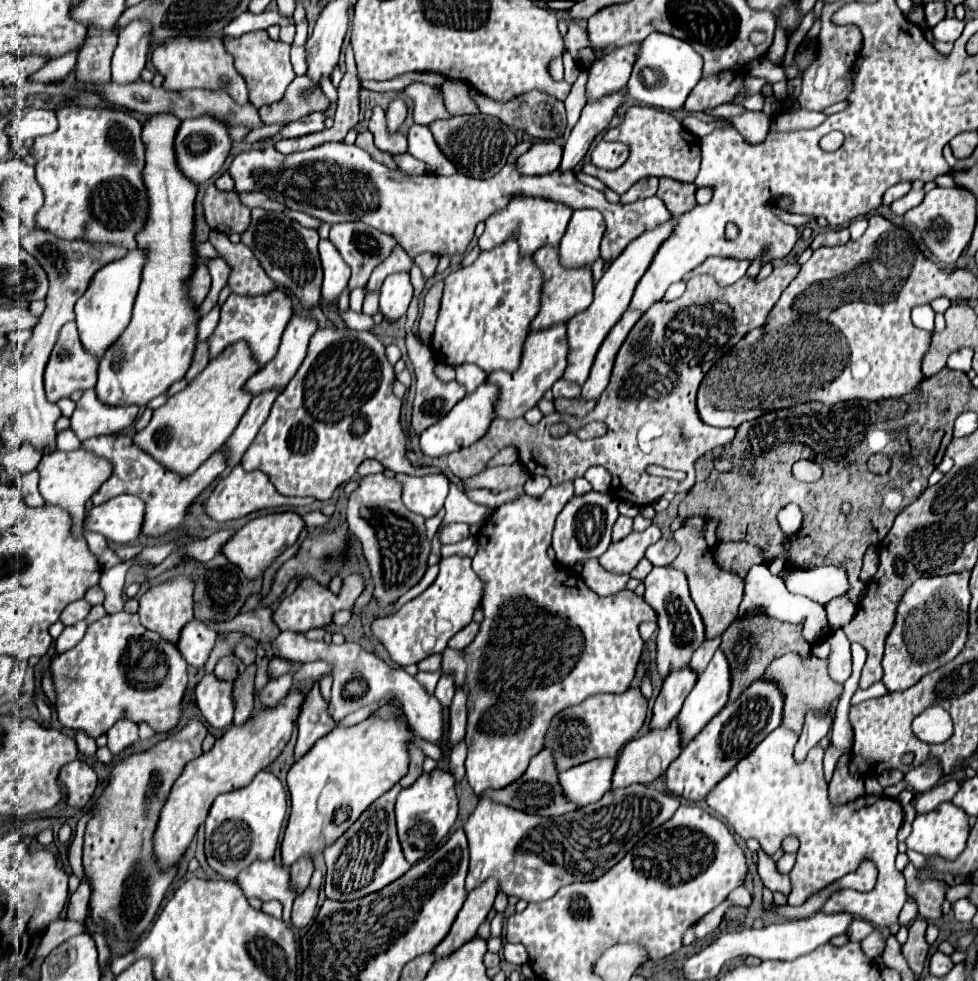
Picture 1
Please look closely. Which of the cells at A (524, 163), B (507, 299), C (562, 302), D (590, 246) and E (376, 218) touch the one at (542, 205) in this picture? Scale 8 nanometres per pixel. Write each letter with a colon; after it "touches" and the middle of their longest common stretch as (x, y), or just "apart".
A: apart
B: touches (517, 243)
C: touches (545, 245)
D: touches (566, 227)
E: touches (531, 195)

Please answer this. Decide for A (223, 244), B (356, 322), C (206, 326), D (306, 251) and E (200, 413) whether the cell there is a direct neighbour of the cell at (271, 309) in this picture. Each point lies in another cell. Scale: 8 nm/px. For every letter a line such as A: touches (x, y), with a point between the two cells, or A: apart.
A: touches (255, 295)
B: apart
C: touches (217, 323)
D: touches (285, 288)
E: touches (246, 344)

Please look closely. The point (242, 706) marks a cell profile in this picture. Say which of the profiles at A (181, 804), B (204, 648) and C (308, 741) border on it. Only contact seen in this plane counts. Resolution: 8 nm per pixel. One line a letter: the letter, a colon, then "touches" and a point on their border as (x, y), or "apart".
A: touches (245, 720)
B: apart
C: apart

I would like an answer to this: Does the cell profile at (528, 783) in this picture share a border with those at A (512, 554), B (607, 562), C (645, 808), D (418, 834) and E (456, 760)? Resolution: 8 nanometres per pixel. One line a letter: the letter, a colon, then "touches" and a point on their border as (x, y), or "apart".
A: touches (516, 779)
B: apart
C: touches (524, 811)
D: apart
E: apart

